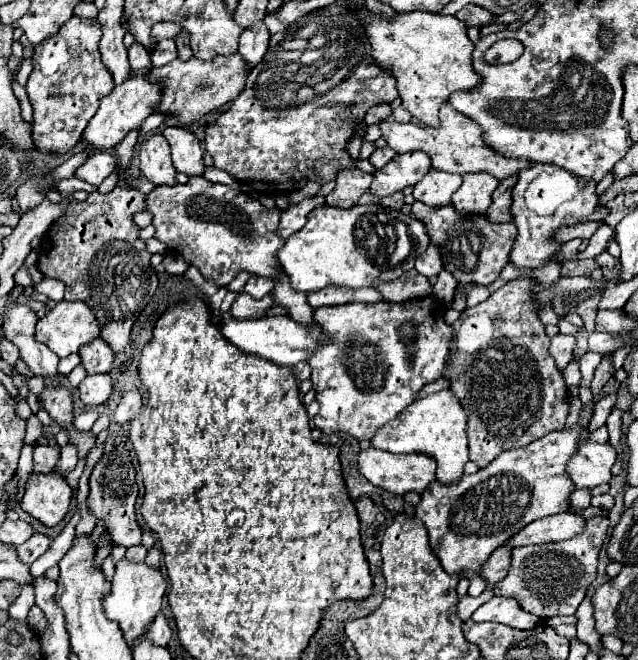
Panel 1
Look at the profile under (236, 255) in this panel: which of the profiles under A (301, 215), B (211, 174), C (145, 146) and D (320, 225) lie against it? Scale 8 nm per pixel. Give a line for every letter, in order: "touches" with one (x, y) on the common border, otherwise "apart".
A: touches (278, 225)
B: touches (218, 183)
C: touches (166, 184)
D: touches (277, 254)

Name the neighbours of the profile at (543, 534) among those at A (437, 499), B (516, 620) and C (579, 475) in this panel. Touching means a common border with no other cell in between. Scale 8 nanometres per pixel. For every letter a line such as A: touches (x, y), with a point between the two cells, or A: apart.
A: touches (537, 519)
B: apart
C: apart

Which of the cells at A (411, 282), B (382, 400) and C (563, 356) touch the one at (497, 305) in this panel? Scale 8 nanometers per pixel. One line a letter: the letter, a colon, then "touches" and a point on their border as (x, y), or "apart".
A: apart
B: touches (451, 350)
C: touches (552, 357)

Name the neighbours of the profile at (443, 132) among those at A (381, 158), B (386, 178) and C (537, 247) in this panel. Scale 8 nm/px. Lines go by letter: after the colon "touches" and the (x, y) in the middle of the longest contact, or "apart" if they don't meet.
A: touches (392, 148)
B: touches (421, 151)
C: touches (523, 168)

